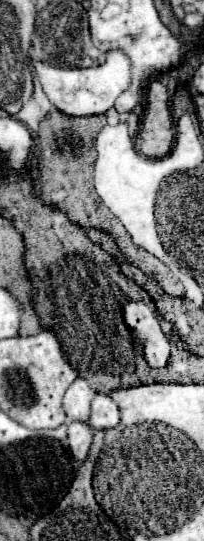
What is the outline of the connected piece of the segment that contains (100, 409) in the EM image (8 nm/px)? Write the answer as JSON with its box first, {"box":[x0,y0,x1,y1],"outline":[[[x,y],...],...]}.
{"box":[88,394,120,430],"outline":[[[96,394],[96,398],[92,400],[92,414],[88,426],[92,430],[110,430],[116,428],[118,422],[120,422],[120,412],[118,406],[112,402],[112,398],[106,394]]]}

